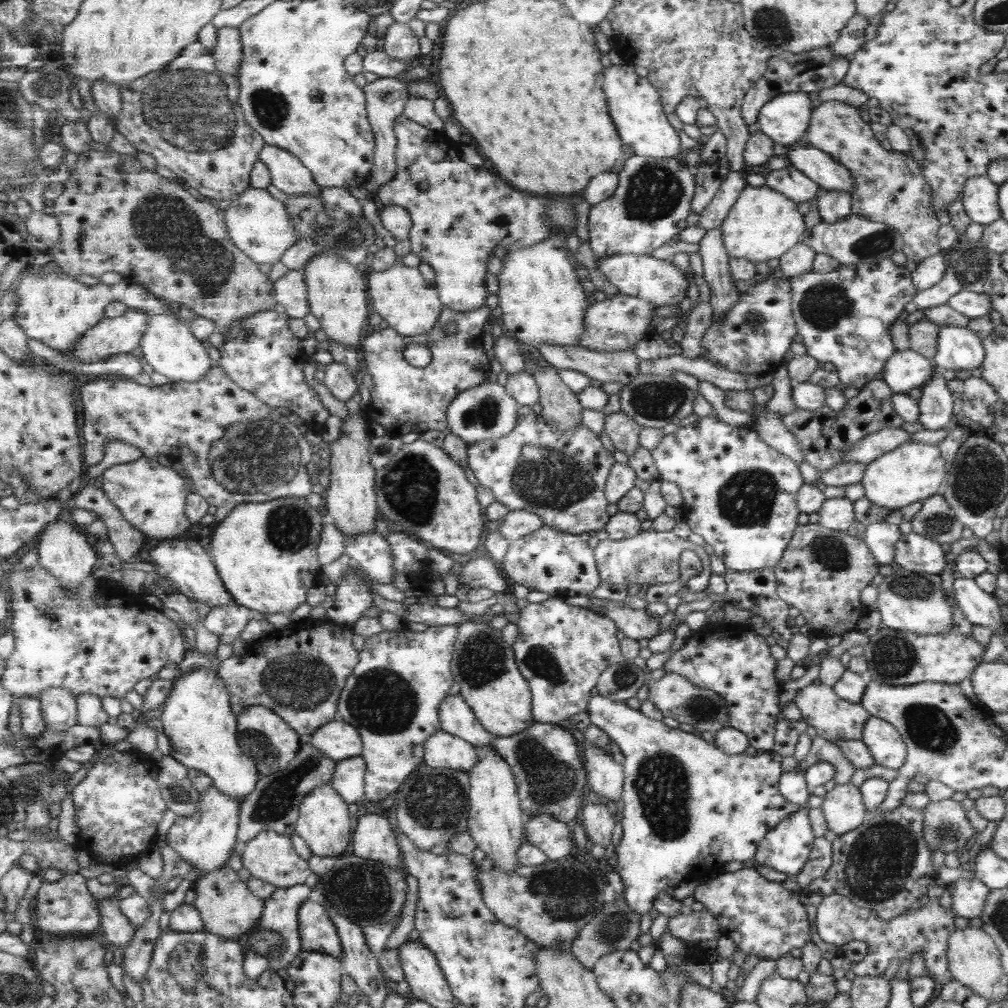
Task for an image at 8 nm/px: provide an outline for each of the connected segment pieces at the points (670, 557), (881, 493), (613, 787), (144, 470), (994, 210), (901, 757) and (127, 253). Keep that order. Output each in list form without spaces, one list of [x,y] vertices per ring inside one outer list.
[[[654,528],[640,533],[634,538],[624,540],[614,540],[612,537],[604,539],[595,548],[595,554],[599,564],[599,569],[603,582],[608,584],[622,584],[622,586],[632,586],[632,584],[646,584],[656,586],[656,584],[668,584],[668,582],[678,582],[682,578],[680,570],[680,560],[686,550],[694,551],[702,562],[702,571],[699,575],[688,580],[688,586],[692,591],[703,591],[708,587],[710,578],[710,560],[708,554],[704,552],[702,546],[680,538],[674,531],[659,531]]]
[[[910,440],[870,461],[864,469],[860,483],[864,486],[864,497],[870,502],[894,510],[938,494],[938,490],[945,486],[946,476],[946,462],[938,445],[914,443]]]
[[[595,745],[588,747],[585,754],[591,779],[589,787],[600,795],[600,799],[623,800],[627,778],[624,764],[616,762],[606,750]]]
[[[144,455],[134,462],[114,465],[102,475],[103,489],[108,498],[116,504],[124,516],[138,529],[151,538],[161,541],[187,536],[192,528],[192,519],[188,516],[188,496],[192,492],[188,479],[178,470],[163,466],[162,461]]]
[[[974,176],[966,180],[961,201],[971,222],[992,224],[1002,218],[998,206],[998,185],[987,176]]]
[[[870,715],[862,731],[861,742],[869,748],[876,765],[899,770],[906,759],[904,738],[889,722]]]
[[[91,149],[86,154],[78,156],[79,159],[71,172],[70,178],[66,181],[66,192],[59,196],[51,203],[51,212],[55,214],[62,223],[62,242],[58,244],[49,244],[50,254],[62,268],[64,273],[72,277],[78,275],[90,275],[100,278],[106,272],[116,272],[124,276],[125,279],[139,283],[148,288],[154,296],[159,300],[168,303],[178,303],[186,306],[188,309],[195,311],[198,317],[214,319],[219,325],[220,333],[227,335],[227,330],[231,330],[234,321],[240,319],[251,318],[252,314],[258,314],[262,310],[274,310],[280,308],[279,299],[277,298],[276,283],[270,280],[269,274],[264,274],[260,270],[260,264],[255,262],[251,255],[246,254],[236,242],[232,240],[230,230],[227,223],[227,210],[222,210],[216,202],[201,197],[194,190],[188,188],[184,183],[180,185],[180,180],[174,180],[152,172],[148,168],[144,168],[144,164],[140,162],[138,156],[124,154],[116,149],[110,151],[99,151]]]

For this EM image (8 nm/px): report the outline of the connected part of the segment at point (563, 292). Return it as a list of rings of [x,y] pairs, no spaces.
[[[556,201],[550,204],[550,217],[552,223],[558,226],[558,234],[548,238],[546,242],[540,242],[536,246],[520,248],[520,250],[510,250],[504,259],[504,268],[499,276],[501,281],[501,290],[497,297],[503,309],[502,321],[505,328],[514,333],[514,338],[532,345],[533,347],[542,347],[545,345],[576,347],[583,346],[583,337],[588,333],[587,310],[591,308],[588,294],[584,290],[584,284],[580,282],[578,272],[568,260],[566,254],[567,240],[572,232],[576,233],[577,222],[575,219],[574,204],[567,201]]]

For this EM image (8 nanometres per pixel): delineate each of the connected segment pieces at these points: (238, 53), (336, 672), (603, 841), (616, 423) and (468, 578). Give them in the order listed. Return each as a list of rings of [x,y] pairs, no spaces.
[[[230,26],[219,29],[218,46],[214,50],[214,55],[220,71],[240,76],[245,56],[241,30]]]
[[[328,619],[311,620],[304,624],[291,621],[288,626],[276,629],[240,655],[223,660],[219,674],[226,680],[231,694],[241,697],[245,706],[264,705],[272,708],[307,739],[338,716],[341,694],[347,686],[348,678],[360,664],[361,651],[354,644],[354,636],[356,633],[353,628]]]
[[[602,800],[585,807],[582,824],[586,829],[590,845],[606,847],[613,843],[618,823],[614,814],[602,804]]]
[[[620,411],[607,416],[606,433],[618,450],[632,456],[640,450],[641,434],[644,430],[642,424],[638,424],[628,414]]]
[[[490,556],[472,558],[464,565],[459,582],[469,588],[490,588],[496,592],[508,590],[508,580]]]

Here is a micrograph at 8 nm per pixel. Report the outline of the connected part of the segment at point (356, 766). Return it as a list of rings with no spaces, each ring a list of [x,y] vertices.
[[[354,757],[337,766],[335,777],[331,784],[349,803],[355,804],[366,799],[367,773],[369,766],[363,757]]]

